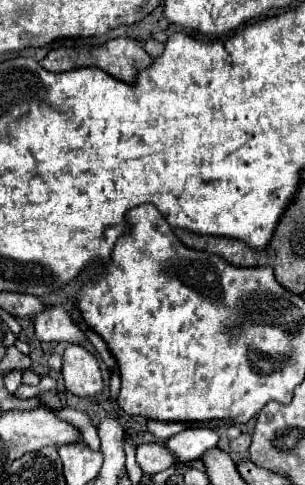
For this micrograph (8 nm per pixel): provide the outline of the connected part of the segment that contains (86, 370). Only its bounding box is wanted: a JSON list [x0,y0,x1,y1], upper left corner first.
[61,344,104,398]

